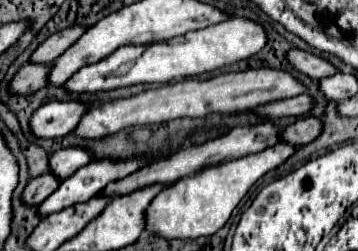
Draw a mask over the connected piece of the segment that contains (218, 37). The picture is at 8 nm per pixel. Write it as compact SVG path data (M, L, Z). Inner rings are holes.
M228 18L216 26L208 26L196 32L188 32L184 36L176 36L168 42L156 44L142 44L142 46L124 46L112 52L110 56L102 58L100 62L88 64L80 68L68 82L66 88L72 92L100 92L100 90L114 90L120 86L130 84L144 84L144 82L176 82L186 76L210 72L232 62L250 58L258 54L268 42L268 34L262 24L250 18Z

